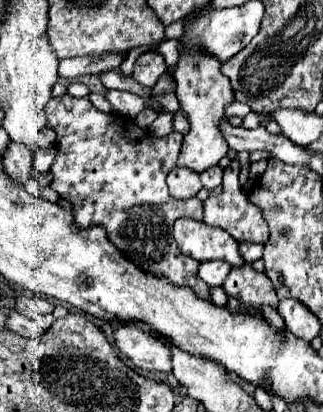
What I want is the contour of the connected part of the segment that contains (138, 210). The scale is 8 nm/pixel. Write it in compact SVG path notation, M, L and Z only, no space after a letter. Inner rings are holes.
M70 94L52 98L46 104L46 118L56 132L56 158L50 168L50 174L52 174L50 186L60 194L60 198L68 200L74 206L72 208L74 222L80 228L102 226L110 242L116 244L130 260L134 260L134 264L138 264L146 272L162 274L170 278L174 284L190 286L198 296L202 296L204 300L210 300L208 286L198 276L198 262L190 256L180 254L178 246L174 242L168 242L172 238L170 228L176 218L188 216L188 218L202 220L202 202L198 198L174 200L168 194L168 186L166 186L166 176L170 174L172 168L176 168L182 134L172 132L168 136L158 138L148 130L138 128L136 124L120 122L120 120L132 120L128 116L114 114L114 112L100 112L98 108L92 106L88 98L74 98Z

